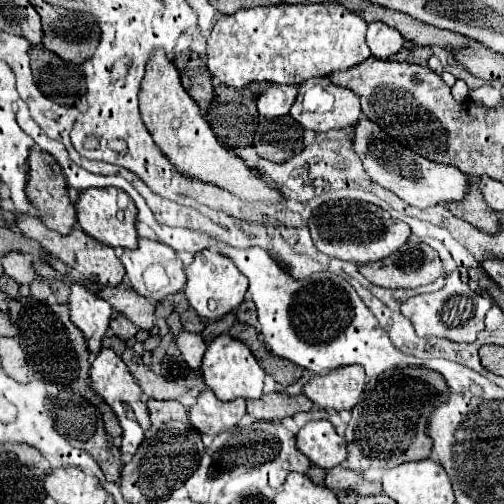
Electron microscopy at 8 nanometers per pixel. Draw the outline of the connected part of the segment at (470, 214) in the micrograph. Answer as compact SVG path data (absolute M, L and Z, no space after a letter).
M471 183L469 195L461 203L449 203L447 209L453 215L465 219L473 227L477 227L477 229L481 229L481 231L485 231L489 235L497 235L501 231L499 215L495 215L495 211L489 209L489 205L485 203L477 183Z

